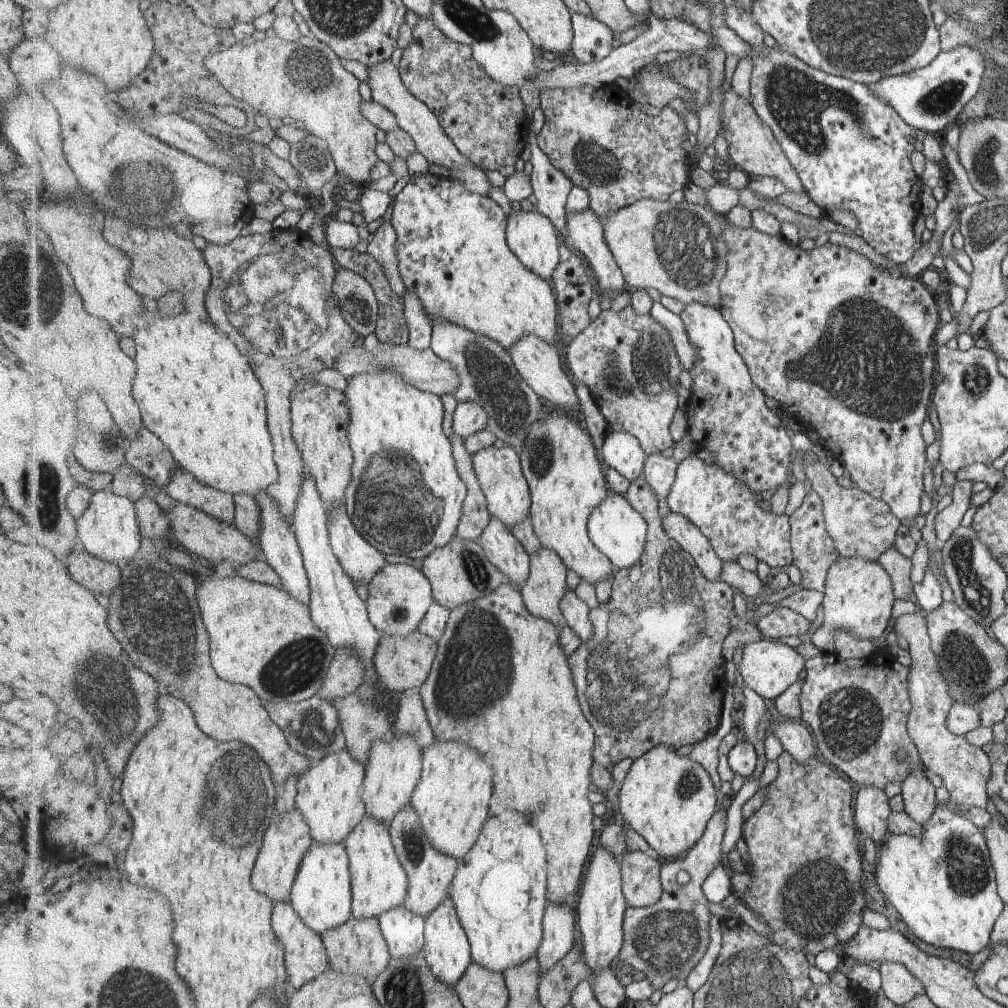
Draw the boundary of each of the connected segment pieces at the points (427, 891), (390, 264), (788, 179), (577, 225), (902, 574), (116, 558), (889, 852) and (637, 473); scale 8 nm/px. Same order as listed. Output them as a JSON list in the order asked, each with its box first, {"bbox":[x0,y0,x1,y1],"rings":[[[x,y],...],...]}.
[{"bbox":[389,802,459,918],"rings":[[[412,802],[397,813],[389,827],[397,854],[408,871],[408,896],[404,904],[427,918],[451,893],[451,886],[459,869],[459,860],[432,845],[420,814]]]},{"bbox":[367,220,407,298],"rings":[[[391,220],[385,221],[371,236],[367,252],[380,262],[392,289],[403,298],[407,288],[400,273],[397,241],[398,234],[394,224]]]},{"bbox":[720,80,805,192],"rings":[[[723,80],[723,101],[721,104],[721,130],[720,134],[729,144],[731,162],[750,173],[752,178],[773,177],[780,178],[788,190],[793,192],[805,192],[796,167],[790,161],[788,154],[783,150],[777,140],[773,129],[759,116],[750,98],[738,97]]]},{"bbox":[568,208,627,296],"rings":[[[591,208],[573,213],[568,212],[568,238],[570,242],[570,248],[577,252],[578,254],[585,257],[586,262],[589,267],[592,268],[595,278],[597,280],[597,285],[599,286],[599,294],[603,296],[604,294],[618,294],[627,289],[626,280],[623,276],[621,267],[617,264],[615,257],[612,255],[609,244],[607,244],[604,221],[603,219]]]},{"bbox":[877,545,911,599],"rings":[[[891,545],[884,550],[877,560],[891,578],[892,591],[898,599],[909,599],[911,597],[911,582],[909,581],[910,559],[905,558]]]},{"bbox":[77,488,143,565],"rings":[[[109,488],[93,491],[93,502],[89,510],[77,520],[79,538],[87,552],[101,560],[127,565],[139,557],[143,535],[136,513],[136,503],[129,498],[113,494]]]},{"bbox":[874,804,1003,955],"rings":[[[936,804],[930,819],[921,828],[920,837],[887,834],[883,842],[878,844],[874,874],[877,888],[883,893],[886,902],[893,905],[896,914],[901,916],[913,936],[933,946],[953,948],[974,955],[989,942],[991,926],[1003,906],[999,892],[995,892],[992,854],[988,850],[984,830],[942,804]]]},{"bbox":[602,430,648,483],"rings":[[[626,430],[608,431],[602,446],[603,460],[630,483],[643,476],[648,455],[641,441]]]}]

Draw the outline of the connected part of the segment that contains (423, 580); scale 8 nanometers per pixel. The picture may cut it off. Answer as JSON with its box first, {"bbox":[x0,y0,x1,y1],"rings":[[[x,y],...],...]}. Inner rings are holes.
{"bbox":[368,562,435,637],"rings":[[[401,562],[387,563],[368,587],[368,611],[372,623],[385,635],[408,637],[420,628],[421,621],[435,602],[432,582],[421,569]]]}

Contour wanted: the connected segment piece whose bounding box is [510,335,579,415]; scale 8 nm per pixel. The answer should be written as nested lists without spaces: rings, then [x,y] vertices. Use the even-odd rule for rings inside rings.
[[[529,335],[521,337],[518,344],[512,346],[510,354],[523,378],[541,398],[551,401],[568,415],[579,411],[579,398],[577,398],[575,383],[569,380],[569,376],[563,368],[563,362],[561,362],[559,348],[557,348],[556,343],[550,343],[537,335]]]

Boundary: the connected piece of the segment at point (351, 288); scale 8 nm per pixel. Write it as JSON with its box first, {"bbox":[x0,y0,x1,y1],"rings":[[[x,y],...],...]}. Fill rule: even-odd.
{"bbox":[333,268,379,338],"rings":[[[337,268],[333,290],[344,319],[360,338],[376,332],[379,303],[371,283],[358,272]]]}

